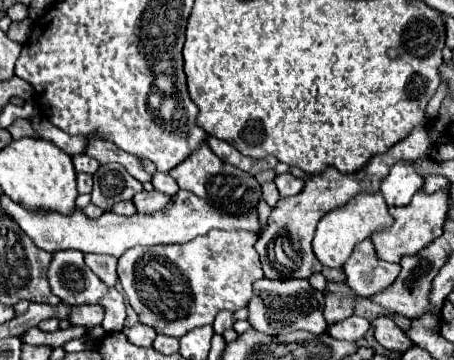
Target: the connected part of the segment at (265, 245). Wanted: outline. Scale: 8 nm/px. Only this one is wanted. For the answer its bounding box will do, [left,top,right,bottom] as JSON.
[254,126,432,280]

